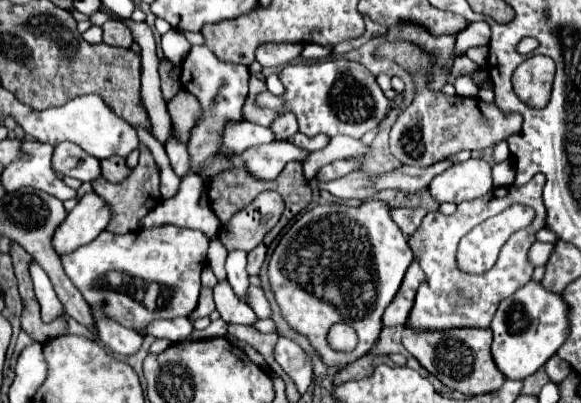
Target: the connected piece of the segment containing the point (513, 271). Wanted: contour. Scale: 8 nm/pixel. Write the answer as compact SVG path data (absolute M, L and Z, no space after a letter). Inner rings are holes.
M537 173L527 185L523 185L519 189L497 187L479 199L463 201L457 205L457 211L453 215L441 215L439 211L433 211L423 217L419 229L409 237L409 247L425 273L425 281L417 289L415 305L407 319L409 329L419 331L419 333L467 329L467 327L489 329L499 303L503 299L511 297L515 291L519 291L531 279L533 267L527 261L527 251L535 241L535 233L539 229L543 229L543 225L545 225L545 205L543 205L543 197L541 197L545 181L547 181L545 175ZM517 203L529 205L535 209L533 223L529 223L529 227L511 235L511 239L503 245L497 263L489 271L485 271L481 275L471 275L471 273L461 271L457 265L457 245L459 245L461 237L465 233L469 233L481 221L485 221Z

